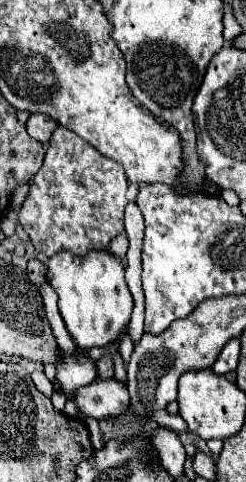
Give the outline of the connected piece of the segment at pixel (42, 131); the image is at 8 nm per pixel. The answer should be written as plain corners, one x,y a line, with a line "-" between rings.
31,113
29,119
27,119
27,123
25,123
25,127
27,127
27,133
29,133
33,139
37,139
37,141
41,141
41,143
47,143
47,141
51,139
51,133
53,133
53,129
57,127
57,123
55,123
53,119
49,119
47,115

